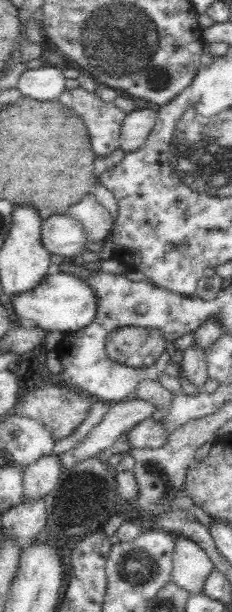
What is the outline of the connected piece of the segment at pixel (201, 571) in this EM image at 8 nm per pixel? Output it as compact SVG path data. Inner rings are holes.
M178 536L174 546L171 581L190 595L203 592L206 578L215 569L212 559L192 539Z

